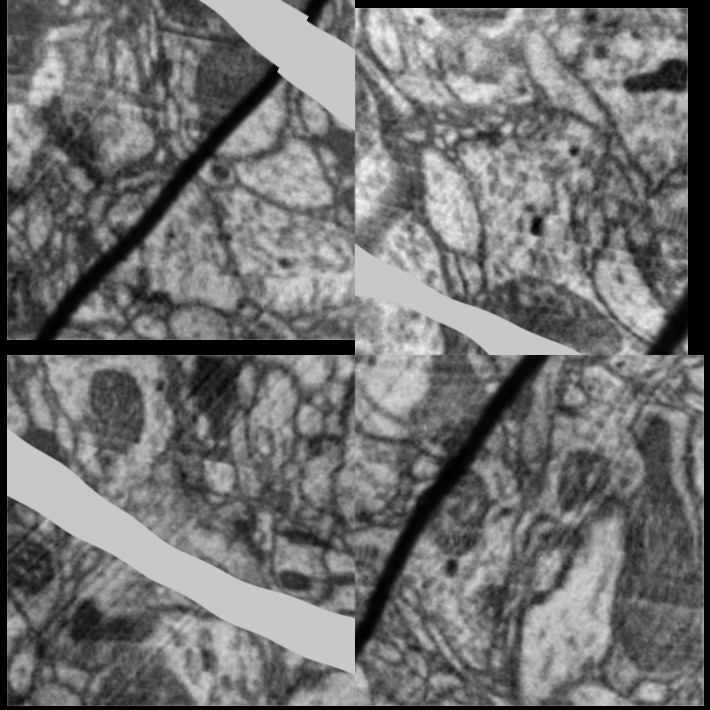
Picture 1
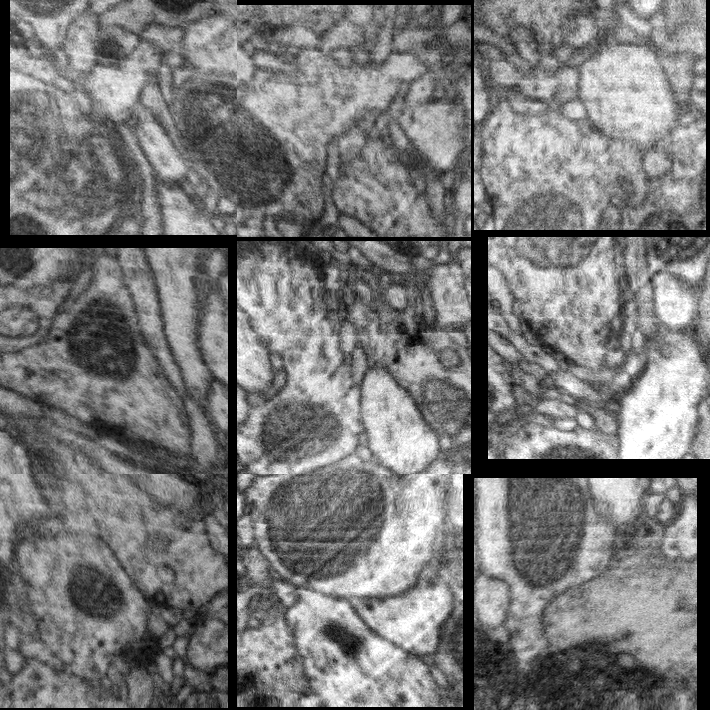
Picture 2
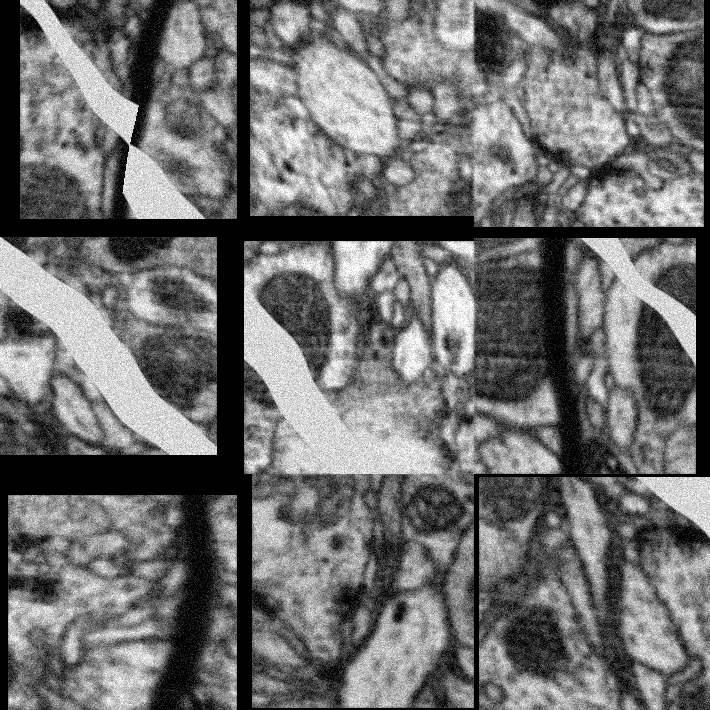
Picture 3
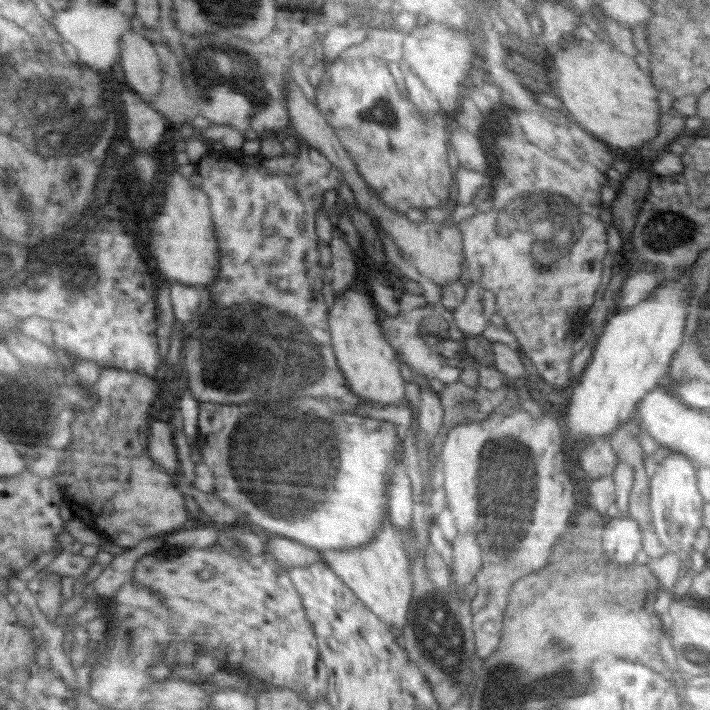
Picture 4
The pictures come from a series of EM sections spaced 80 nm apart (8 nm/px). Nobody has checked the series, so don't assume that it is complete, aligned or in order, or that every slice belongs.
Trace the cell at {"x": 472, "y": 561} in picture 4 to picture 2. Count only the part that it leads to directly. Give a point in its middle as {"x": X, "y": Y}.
{"x": 491, "y": 597}

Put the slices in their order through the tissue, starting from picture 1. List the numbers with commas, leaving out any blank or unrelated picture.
1, 4, 3, 2

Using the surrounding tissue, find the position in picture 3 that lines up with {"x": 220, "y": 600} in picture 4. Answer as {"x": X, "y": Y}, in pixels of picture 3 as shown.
{"x": 652, "y": 215}

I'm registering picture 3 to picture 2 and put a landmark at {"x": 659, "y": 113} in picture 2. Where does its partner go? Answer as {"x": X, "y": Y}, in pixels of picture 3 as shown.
{"x": 390, "y": 136}

